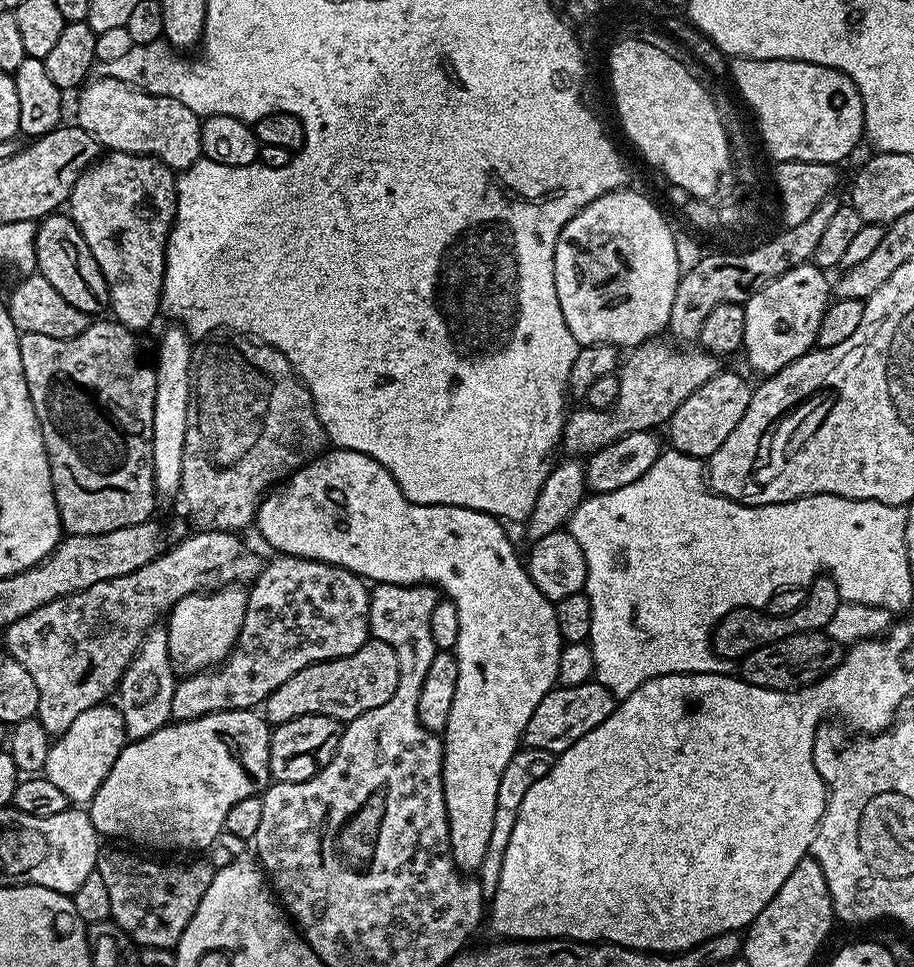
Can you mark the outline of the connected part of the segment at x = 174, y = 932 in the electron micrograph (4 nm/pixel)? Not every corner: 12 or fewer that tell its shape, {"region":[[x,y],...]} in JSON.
{"region":[[112,848],[96,870],[141,949],[175,949],[213,866]]}

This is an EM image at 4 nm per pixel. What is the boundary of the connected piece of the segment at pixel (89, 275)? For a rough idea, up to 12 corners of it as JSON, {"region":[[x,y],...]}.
{"region":[[71,215],[36,224],[36,272],[89,314],[106,278]]}

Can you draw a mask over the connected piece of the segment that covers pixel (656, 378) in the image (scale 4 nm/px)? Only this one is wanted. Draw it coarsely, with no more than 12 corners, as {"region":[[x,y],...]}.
{"region":[[701,348],[631,349],[616,404],[567,415],[562,446],[589,456],[665,425],[721,371]]}

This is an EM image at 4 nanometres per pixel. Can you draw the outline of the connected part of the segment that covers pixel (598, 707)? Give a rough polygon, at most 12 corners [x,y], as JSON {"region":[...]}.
{"region":[[595,682],[553,687],[522,737],[564,752],[606,722],[617,703]]}

